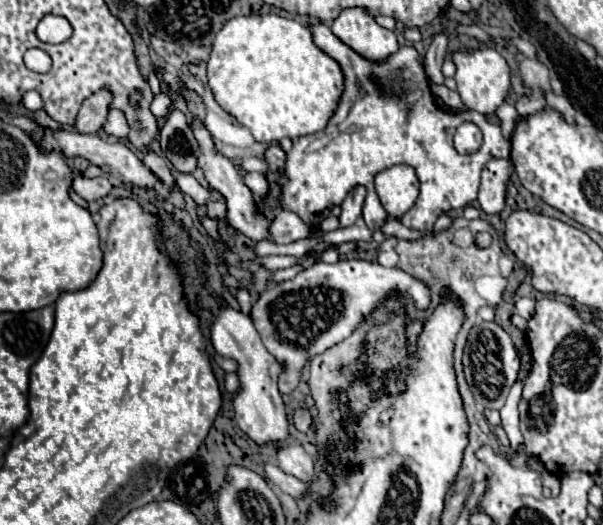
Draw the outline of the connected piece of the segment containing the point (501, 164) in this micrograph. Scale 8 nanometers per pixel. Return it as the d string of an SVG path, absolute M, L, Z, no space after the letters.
M492 158L482 168L482 182L478 192L478 204L486 214L498 214L504 208L506 182L510 178L510 162Z

